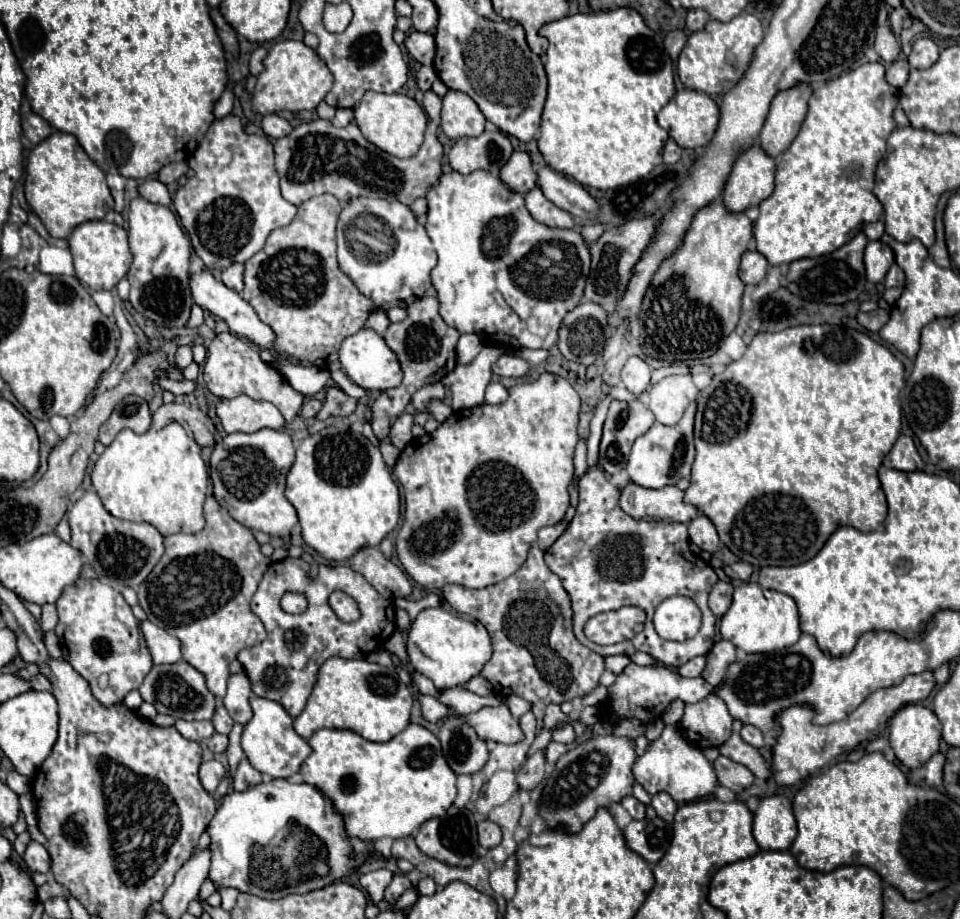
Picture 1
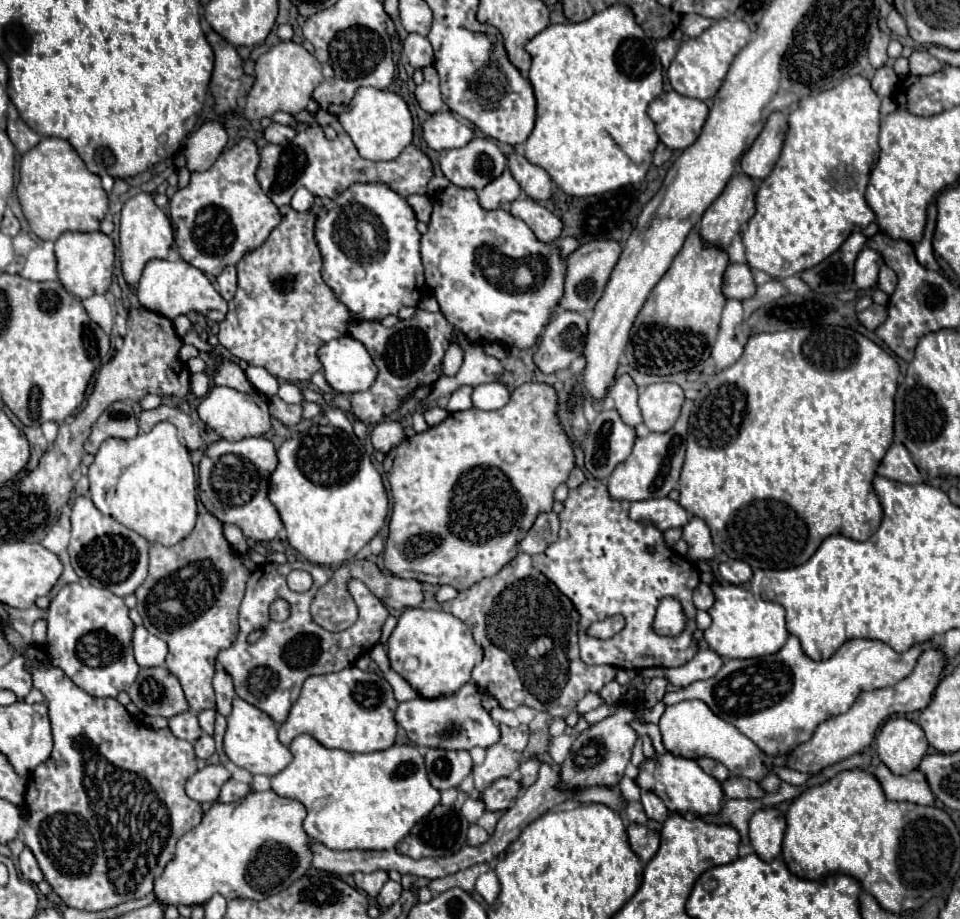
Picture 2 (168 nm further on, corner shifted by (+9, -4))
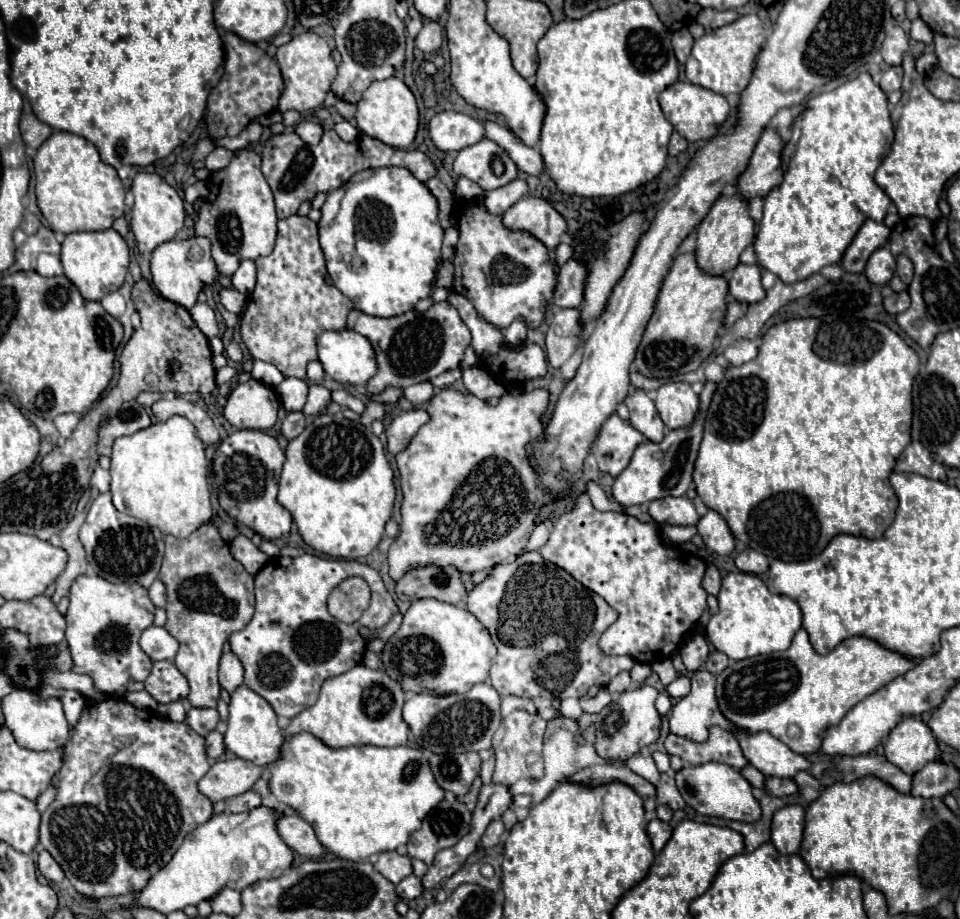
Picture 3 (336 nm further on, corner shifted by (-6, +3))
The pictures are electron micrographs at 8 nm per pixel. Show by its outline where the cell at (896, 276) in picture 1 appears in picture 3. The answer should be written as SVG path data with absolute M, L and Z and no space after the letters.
M900 255L900 257L898 257L898 269L896 269L896 275L898 275L906 285L910 285L912 275L914 275L914 267L912 267L912 261L910 261L906 255Z

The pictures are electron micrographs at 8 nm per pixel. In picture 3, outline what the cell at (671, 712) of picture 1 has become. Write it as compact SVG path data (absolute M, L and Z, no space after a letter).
M800 629L792 645L782 653L730 661L718 675L716 701L734 727L750 735L768 731L794 753L808 755L820 749L826 731L838 725L856 703L914 665L916 661L888 651L868 637L850 637L830 653L818 655L808 641L808 633Z

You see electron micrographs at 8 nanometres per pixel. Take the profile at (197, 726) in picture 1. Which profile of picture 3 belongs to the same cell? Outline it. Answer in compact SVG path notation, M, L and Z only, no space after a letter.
M192 707L192 709L188 709L188 715L186 715L186 723L202 737L206 737L210 731L214 731L218 721L220 721L220 717L218 717L216 709Z

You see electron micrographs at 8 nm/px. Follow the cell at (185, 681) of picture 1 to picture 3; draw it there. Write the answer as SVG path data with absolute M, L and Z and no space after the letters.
M172 661L152 663L152 671L148 679L144 681L144 685L146 685L146 691L158 703L184 701L188 695L188 681L184 679L184 675L176 669Z

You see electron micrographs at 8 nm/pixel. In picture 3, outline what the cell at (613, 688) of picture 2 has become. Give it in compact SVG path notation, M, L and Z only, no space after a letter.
M636 663L636 665L632 667L630 675L632 675L632 681L634 681L634 683L644 683L646 677L652 675L652 665L648 665L648 663Z

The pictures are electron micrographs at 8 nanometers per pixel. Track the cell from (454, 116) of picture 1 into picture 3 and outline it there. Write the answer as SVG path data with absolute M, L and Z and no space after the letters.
M458 111L436 113L428 123L428 131L432 143L444 153L460 151L484 137L482 123Z

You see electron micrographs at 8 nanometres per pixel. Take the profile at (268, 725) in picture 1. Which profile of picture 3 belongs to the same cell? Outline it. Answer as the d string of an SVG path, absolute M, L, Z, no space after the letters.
M242 685L230 695L228 711L230 711L228 721L226 721L228 729L224 733L226 749L232 751L236 757L248 759L256 765L274 763L280 755L280 747L284 743L284 737L282 737L282 729L278 727L276 713L270 707L270 703L266 699L262 699L258 693L254 693L252 689L248 689L246 685Z

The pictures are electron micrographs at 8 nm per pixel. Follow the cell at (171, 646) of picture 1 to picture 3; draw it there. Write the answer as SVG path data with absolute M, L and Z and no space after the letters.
M148 627L142 637L140 637L140 647L142 651L152 659L152 661L174 661L176 651L178 651L178 641L164 629L164 627Z

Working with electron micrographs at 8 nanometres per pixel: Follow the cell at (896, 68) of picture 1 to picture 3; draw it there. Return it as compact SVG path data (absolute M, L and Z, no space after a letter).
M888 67L882 75L880 89L884 93L892 93L892 91L898 91L900 85L902 85L902 67Z

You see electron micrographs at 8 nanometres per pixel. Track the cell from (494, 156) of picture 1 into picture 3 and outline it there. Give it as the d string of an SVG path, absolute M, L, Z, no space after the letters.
M490 139L464 147L454 159L454 173L458 177L468 177L482 189L498 189L518 177L512 159Z

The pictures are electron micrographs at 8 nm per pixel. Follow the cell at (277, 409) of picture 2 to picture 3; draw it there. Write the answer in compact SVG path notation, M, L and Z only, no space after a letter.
M288 413L286 419L282 421L280 435L284 435L286 439L294 439L304 431L304 425L306 425L304 413Z

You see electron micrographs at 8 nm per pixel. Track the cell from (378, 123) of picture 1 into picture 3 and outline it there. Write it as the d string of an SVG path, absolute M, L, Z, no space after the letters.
M390 77L384 81L372 83L362 99L358 101L358 129L374 139L380 139L382 143L390 147L408 147L418 131L418 105L412 95L412 91L406 87L404 81Z

